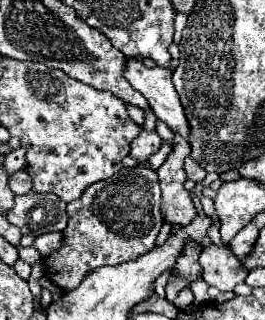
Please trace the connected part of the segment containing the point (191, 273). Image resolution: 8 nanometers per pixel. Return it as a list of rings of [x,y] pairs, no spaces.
[[[189,243],[189,247],[185,247],[179,263],[177,263],[177,269],[173,269],[179,277],[185,277],[189,283],[193,283],[195,279],[201,277],[201,265],[199,265],[199,253],[201,253],[201,247],[199,243]]]

